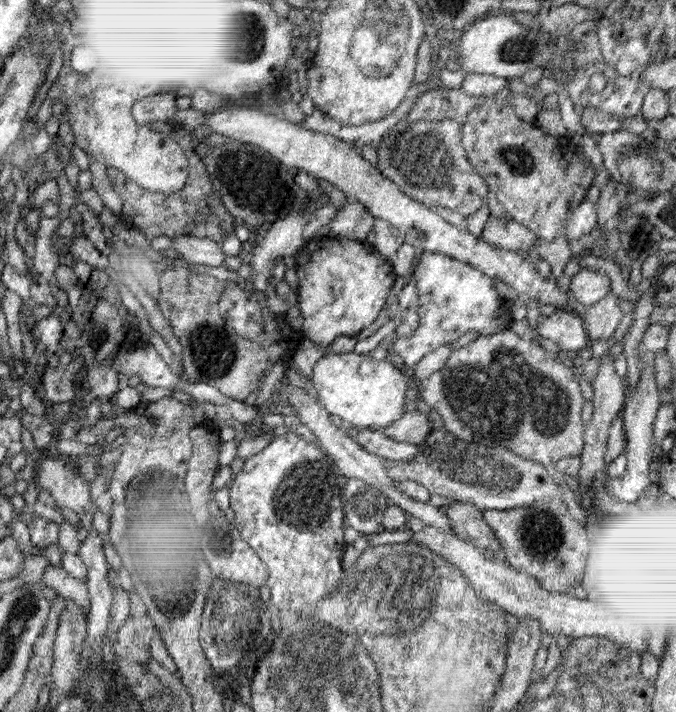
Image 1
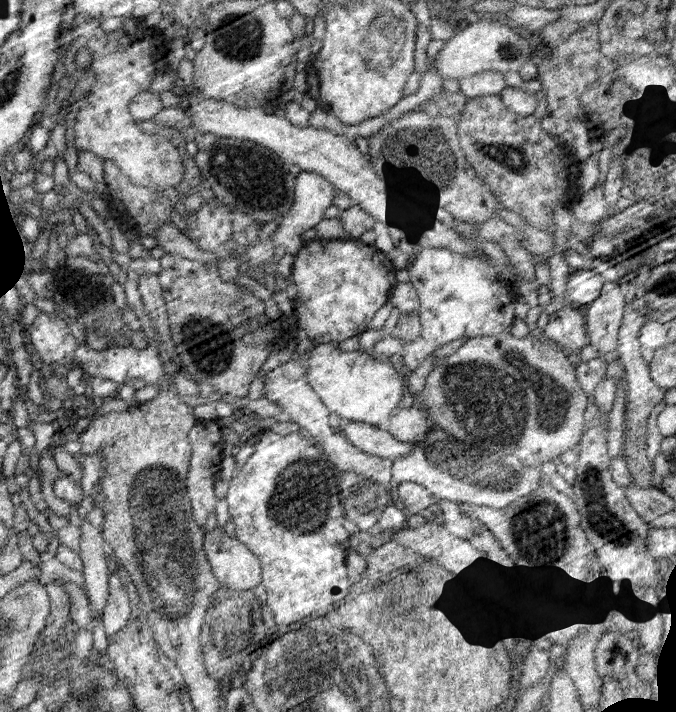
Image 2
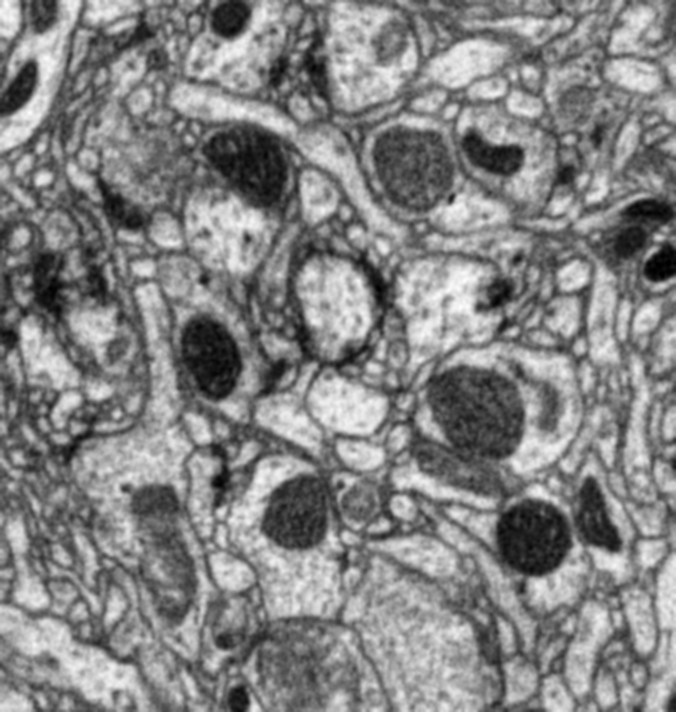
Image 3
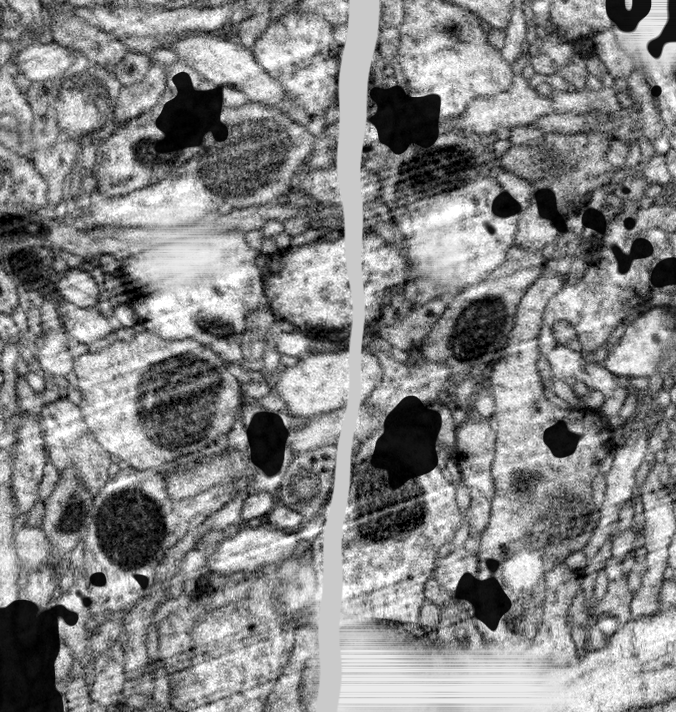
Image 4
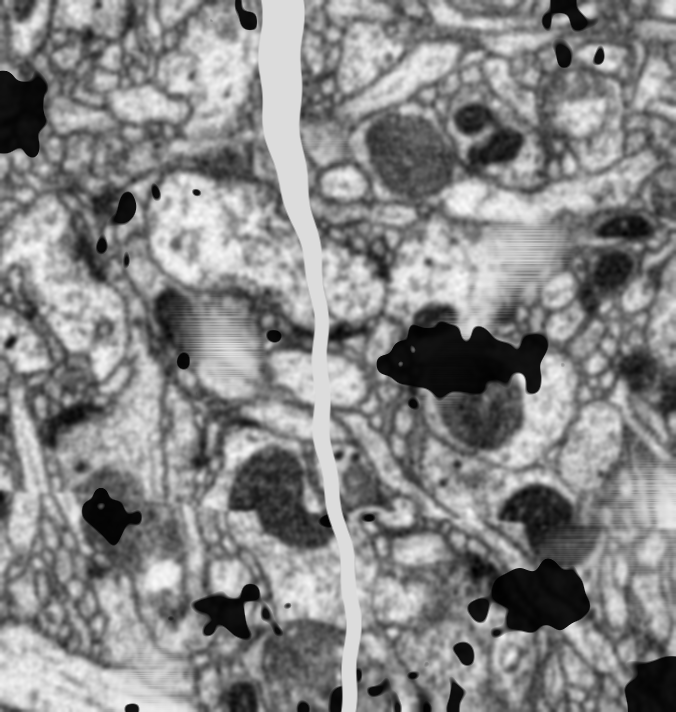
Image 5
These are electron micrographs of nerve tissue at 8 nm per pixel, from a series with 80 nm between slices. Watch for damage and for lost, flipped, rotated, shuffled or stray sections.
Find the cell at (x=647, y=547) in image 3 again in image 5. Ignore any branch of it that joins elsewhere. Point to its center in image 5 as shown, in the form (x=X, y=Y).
(x=648, y=554)

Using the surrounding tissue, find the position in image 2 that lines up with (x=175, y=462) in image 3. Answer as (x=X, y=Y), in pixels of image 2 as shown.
(x=177, y=436)

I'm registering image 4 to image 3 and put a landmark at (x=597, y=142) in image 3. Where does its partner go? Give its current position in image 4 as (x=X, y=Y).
(x=58, y=142)

